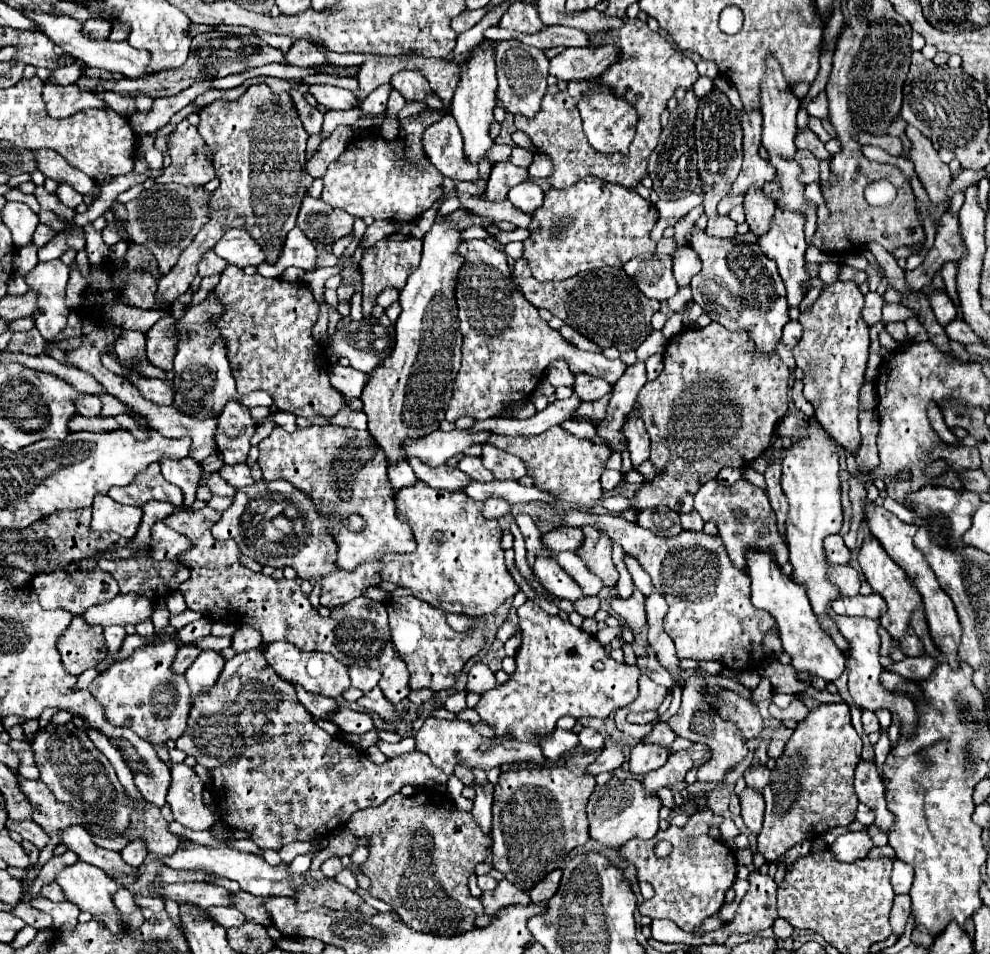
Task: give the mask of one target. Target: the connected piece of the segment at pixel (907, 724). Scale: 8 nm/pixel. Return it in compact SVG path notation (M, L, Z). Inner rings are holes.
M831 604L828 605L828 614L838 621L838 629L840 633L848 639L852 653L848 655L848 689L850 695L854 699L856 705L860 705L860 709L888 709L890 713L896 713L900 717L900 733L904 737L908 737L918 723L918 715L916 715L916 707L908 697L898 697L890 691L886 691L880 683L880 673L884 671L880 665L880 635L878 635L878 621L874 619L866 619L866 617L847 617L834 613Z

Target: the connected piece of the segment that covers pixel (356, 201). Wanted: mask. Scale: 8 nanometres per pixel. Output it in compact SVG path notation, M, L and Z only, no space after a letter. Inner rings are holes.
M426 107L418 115L400 121L400 133L396 141L388 143L378 131L354 133L346 151L328 165L326 175L322 177L322 201L330 207L340 207L354 217L374 217L410 223L430 209L436 193L442 191L442 173L430 165L422 149L422 133L434 121L440 121L442 115L438 109Z

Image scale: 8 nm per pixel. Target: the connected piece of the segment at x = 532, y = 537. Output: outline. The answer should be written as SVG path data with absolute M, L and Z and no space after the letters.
M518 513L518 515L516 515L516 523L518 523L518 525L524 525L524 527L522 527L522 533L524 533L524 539L526 539L526 549L528 549L528 553L532 553L532 555L540 553L540 549L542 549L542 533L540 533L540 529L534 525L532 517L528 517L526 513Z

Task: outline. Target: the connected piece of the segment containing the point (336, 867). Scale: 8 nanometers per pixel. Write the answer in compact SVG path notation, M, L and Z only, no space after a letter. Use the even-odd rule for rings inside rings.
M330 857L328 861L324 861L324 863L322 863L320 871L322 871L328 879L334 879L334 877L342 871L342 863L340 863L340 859L338 859L338 857Z

